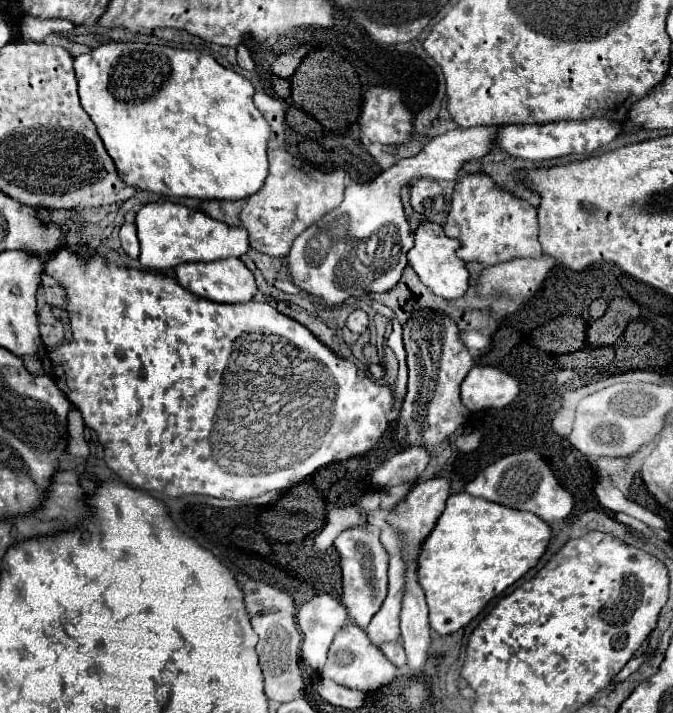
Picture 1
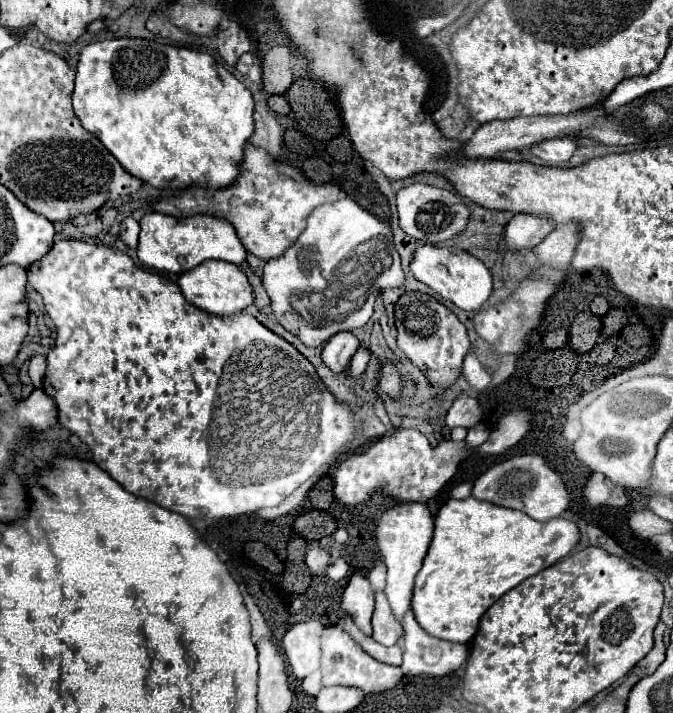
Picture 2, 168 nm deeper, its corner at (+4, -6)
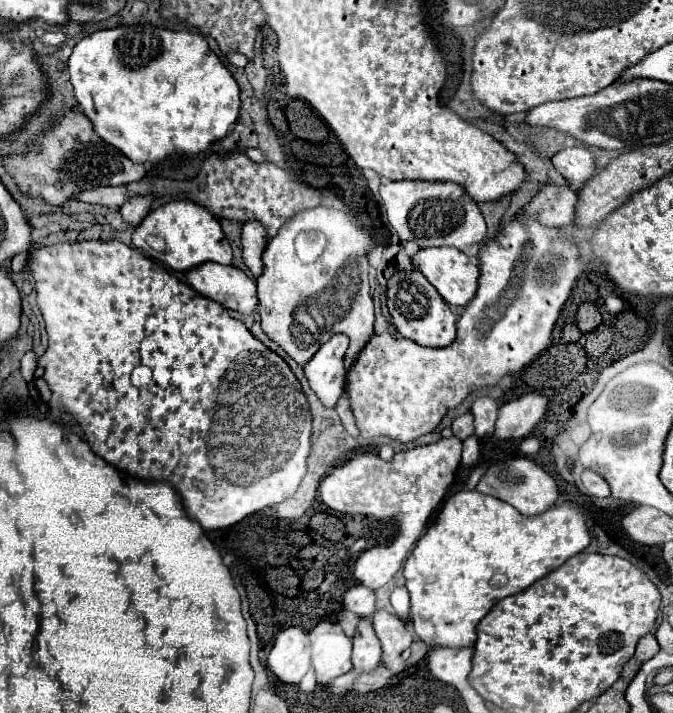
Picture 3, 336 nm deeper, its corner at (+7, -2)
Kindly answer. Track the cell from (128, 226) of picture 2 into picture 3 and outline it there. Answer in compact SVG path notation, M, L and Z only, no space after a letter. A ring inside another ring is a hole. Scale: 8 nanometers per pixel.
M135 195L133 199L129 199L129 201L125 201L123 205L121 205L121 215L123 215L123 219L129 223L129 225L133 225L133 227L137 227L143 219L145 219L145 215L149 213L149 209L151 209L151 205L153 205L153 195Z

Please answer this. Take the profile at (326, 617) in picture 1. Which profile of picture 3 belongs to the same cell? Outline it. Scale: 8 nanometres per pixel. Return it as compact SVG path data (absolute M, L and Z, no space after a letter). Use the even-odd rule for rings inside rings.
M289 627L275 637L267 657L267 669L277 681L297 685L311 667L311 645L308 634L299 627Z

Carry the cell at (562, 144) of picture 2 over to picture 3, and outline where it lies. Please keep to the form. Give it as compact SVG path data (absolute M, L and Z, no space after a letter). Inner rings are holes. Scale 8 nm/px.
M587 147L563 149L551 159L551 163L565 177L567 187L573 189L575 193L593 177L597 169L595 155Z

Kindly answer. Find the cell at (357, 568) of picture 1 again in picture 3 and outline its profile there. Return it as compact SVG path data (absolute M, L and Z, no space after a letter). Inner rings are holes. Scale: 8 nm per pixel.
M361 619L353 639L353 665L357 669L375 669L381 663L381 643L369 619Z

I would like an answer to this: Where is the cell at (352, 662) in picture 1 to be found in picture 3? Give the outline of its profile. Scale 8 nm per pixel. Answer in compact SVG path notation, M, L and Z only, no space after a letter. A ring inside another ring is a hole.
M321 621L311 633L311 663L315 667L317 683L327 685L339 675L351 671L351 639L343 633L337 623Z

